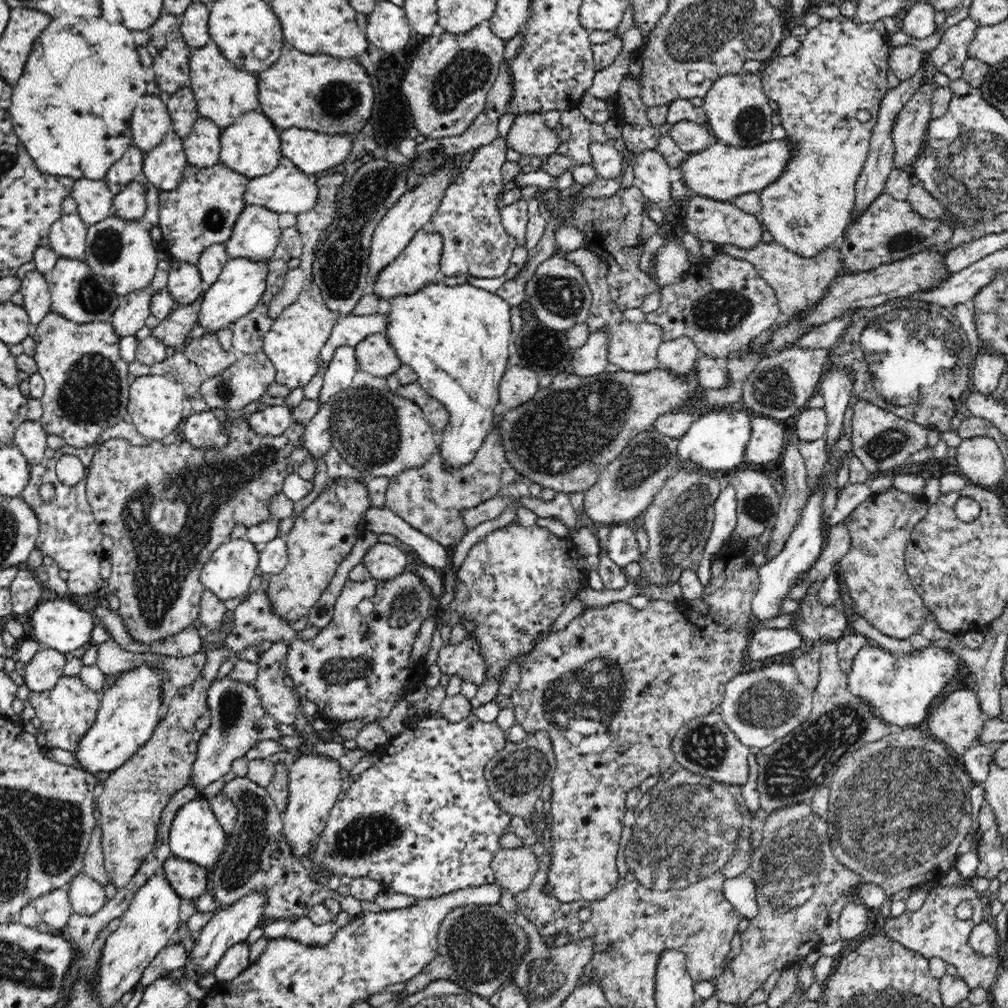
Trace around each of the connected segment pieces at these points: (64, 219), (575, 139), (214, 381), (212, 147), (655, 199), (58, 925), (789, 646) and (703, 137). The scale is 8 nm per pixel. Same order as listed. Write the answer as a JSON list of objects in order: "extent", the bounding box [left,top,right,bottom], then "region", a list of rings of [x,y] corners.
[{"extent":[48,214,88,261],"region":[[[63,214],[51,227],[48,245],[59,257],[84,261],[88,228],[78,214]]]},{"extent":[561,109,594,165],"region":[[[573,109],[561,114],[561,125],[570,129],[567,155],[577,165],[592,165],[590,146],[594,139],[590,133],[591,123],[579,112]]]},{"extent":[200,352,276,410],"region":[[[259,352],[254,355],[239,355],[235,364],[222,370],[218,376],[205,378],[200,384],[200,397],[210,405],[210,408],[240,410],[250,402],[256,402],[272,382],[275,381],[276,369],[266,354]]]},{"extent":[183,117,221,168],"region":[[[199,117],[192,132],[183,140],[185,154],[189,164],[208,168],[221,163],[221,132],[212,120]]]},{"extent":[633,150,675,209],"region":[[[650,150],[638,155],[633,165],[633,173],[633,185],[642,191],[646,201],[662,209],[673,204],[670,184],[675,178],[675,171],[660,152]]]},{"extent":[34,887,70,933],"region":[[[61,887],[51,890],[34,900],[36,911],[51,931],[59,933],[70,918],[70,899]]]},{"extent":[746,628,803,662],"region":[[[763,628],[752,632],[746,646],[746,655],[752,662],[764,662],[768,658],[792,652],[802,646],[803,639],[795,630],[786,628]]]},{"extent":[670,120,716,155],"region":[[[686,120],[674,124],[670,135],[676,145],[688,155],[707,150],[716,141],[708,129]]]}]

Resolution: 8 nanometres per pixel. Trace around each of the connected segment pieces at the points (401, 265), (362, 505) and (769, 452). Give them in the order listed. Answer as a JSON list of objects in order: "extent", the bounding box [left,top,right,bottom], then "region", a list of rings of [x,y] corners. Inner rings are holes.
[{"extent":[370,227,442,301],"region":[[[430,227],[416,232],[406,248],[377,274],[375,280],[371,282],[370,290],[387,301],[400,294],[414,294],[422,290],[424,286],[436,281],[436,274],[441,270],[442,249],[442,237]]]},{"extent":[267,474,372,624],"region":[[[363,474],[362,480],[364,480],[364,477],[365,481],[338,477],[329,485],[326,484],[320,495],[295,519],[293,527],[284,536],[287,544],[288,562],[283,572],[273,575],[270,579],[267,596],[271,601],[271,606],[273,606],[273,612],[279,618],[289,622],[289,624],[294,624],[302,616],[307,616],[310,613],[310,610],[324,594],[324,590],[330,584],[330,580],[336,574],[340,564],[350,555],[350,550],[354,548],[356,540],[364,534],[366,529],[364,518],[366,518],[366,512],[368,512],[368,508],[372,504],[372,500],[368,495],[368,488],[366,487],[366,481],[371,479],[371,476]]]},{"extent":[742,417,785,468],"region":[[[768,417],[752,418],[752,432],[750,440],[744,450],[744,462],[742,467],[760,468],[760,466],[780,458],[780,454],[785,449],[784,431],[778,421]]]}]

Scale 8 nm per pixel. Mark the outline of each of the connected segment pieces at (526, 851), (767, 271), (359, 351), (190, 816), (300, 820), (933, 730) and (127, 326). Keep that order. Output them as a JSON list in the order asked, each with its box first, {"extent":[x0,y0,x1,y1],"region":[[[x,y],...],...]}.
[{"extent":[490,846,540,895],"region":[[[528,846],[502,848],[494,854],[490,867],[494,871],[495,882],[513,895],[530,886],[540,868],[539,859]]]},{"extent":[722,241,843,318],"region":[[[760,241],[751,249],[742,249],[725,244],[722,245],[722,250],[734,258],[752,263],[759,270],[763,280],[774,289],[780,313],[785,318],[795,317],[812,305],[818,304],[818,301],[822,300],[822,297],[826,294],[830,283],[838,277],[840,267],[843,266],[840,261],[841,252],[837,244],[826,247],[813,257],[797,255],[788,250],[786,246],[776,242]]]},{"extent":[354,334,403,377],"region":[[[386,334],[366,336],[356,344],[354,352],[358,369],[372,376],[388,377],[403,366]]]},{"extent":[169,798,228,868],"region":[[[196,798],[181,806],[172,820],[169,832],[170,852],[174,857],[212,868],[224,852],[227,838],[228,834],[224,833],[222,825],[210,808],[209,801],[204,798]]]},{"extent":[283,753,342,856],"region":[[[300,753],[289,766],[289,799],[283,812],[283,833],[289,848],[296,856],[308,856],[315,847],[315,840],[324,830],[330,810],[342,790],[338,759],[315,753]]]},{"extent":[923,690,985,753],"region":[[[956,690],[948,696],[944,696],[940,700],[940,704],[929,711],[923,728],[942,743],[946,742],[948,746],[952,746],[957,753],[963,753],[970,746],[980,743],[978,736],[980,736],[980,728],[982,728],[984,720],[985,715],[979,707],[977,690]]]},{"extent":[108,260,170,338],"region":[[[158,260],[155,277],[146,288],[118,298],[118,308],[112,312],[108,321],[114,327],[114,331],[120,335],[120,338],[135,335],[140,328],[144,328],[144,322],[151,314],[152,296],[167,288],[168,272],[170,272],[169,261]]]}]

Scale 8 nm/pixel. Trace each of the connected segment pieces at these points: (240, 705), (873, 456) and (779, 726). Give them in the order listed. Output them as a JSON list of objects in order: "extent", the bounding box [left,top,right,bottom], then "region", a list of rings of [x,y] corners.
[{"extent":[191,674,283,792],"region":[[[230,674],[222,679],[214,679],[208,689],[207,706],[210,722],[197,742],[196,760],[191,770],[191,782],[198,792],[226,776],[234,760],[245,758],[250,748],[260,740],[280,740],[283,736],[276,727],[276,719],[261,706],[253,683],[234,680]]]},{"extent":[852,399,928,473],"region":[[[860,399],[853,406],[852,452],[870,473],[893,470],[906,463],[908,456],[928,444],[928,428],[914,421],[904,420],[867,400]]]},{"extent":[721,663,812,748],"region":[[[774,663],[748,672],[740,672],[725,685],[721,701],[722,720],[747,747],[766,748],[784,738],[810,716],[812,692],[799,679],[798,671],[791,663]]]}]

